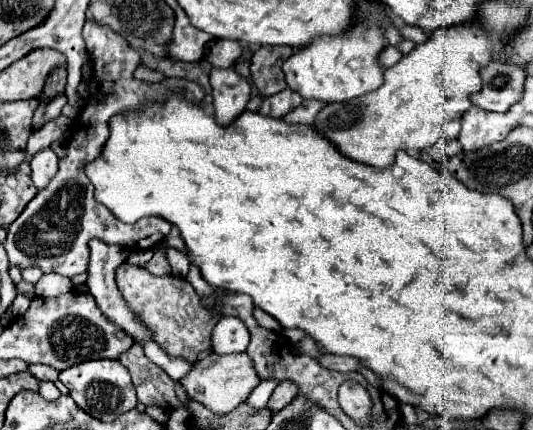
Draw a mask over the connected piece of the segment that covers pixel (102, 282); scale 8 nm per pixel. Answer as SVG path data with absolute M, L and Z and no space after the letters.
M90 241L90 265L88 265L88 291L90 295L96 299L98 303L98 309L114 323L118 325L124 333L128 333L132 339L136 341L152 341L154 339L154 333L150 333L150 327L144 325L144 321L140 321L138 315L134 315L134 311L126 305L126 301L122 299L122 293L120 289L116 287L116 281L114 281L114 271L118 265L122 265L126 261L126 255L124 255L124 247L122 245L106 245L104 241Z

